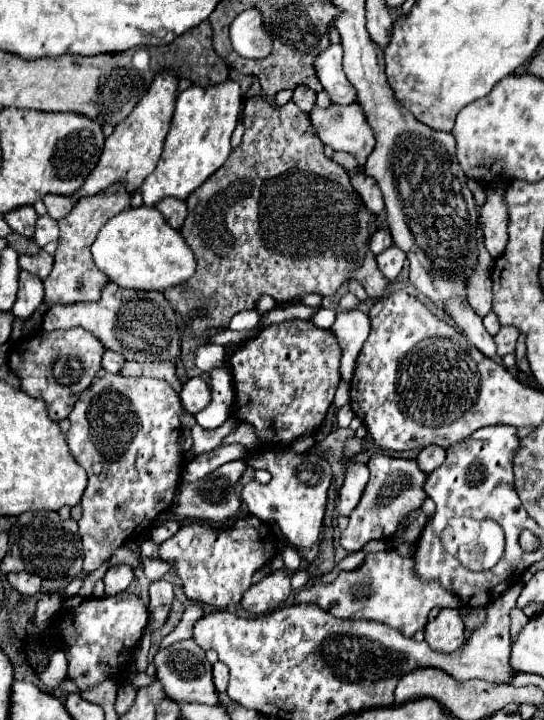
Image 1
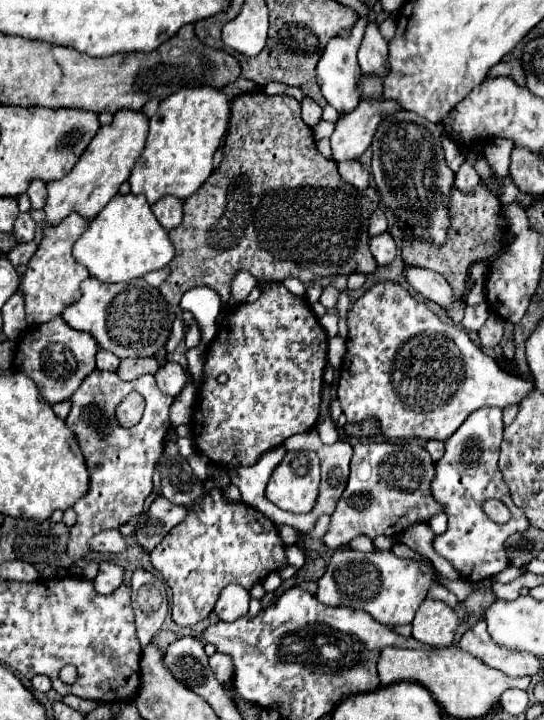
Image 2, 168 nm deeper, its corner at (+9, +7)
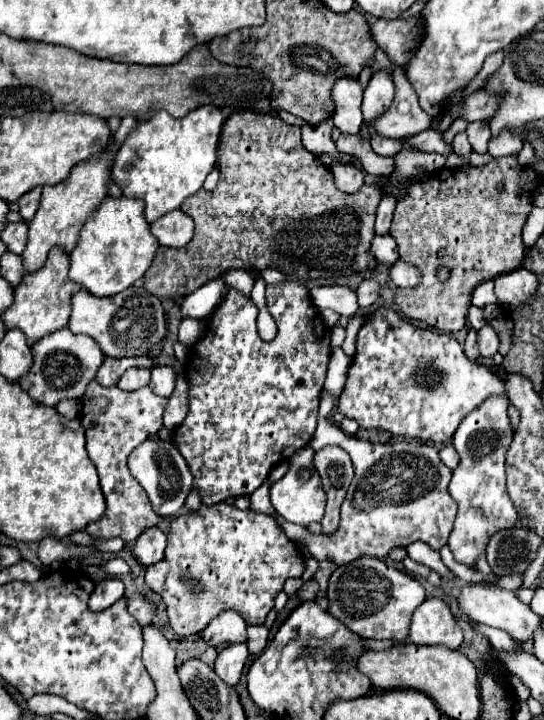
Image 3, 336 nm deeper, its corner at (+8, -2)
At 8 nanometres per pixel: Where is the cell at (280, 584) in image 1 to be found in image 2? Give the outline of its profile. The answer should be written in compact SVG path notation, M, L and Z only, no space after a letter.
M229 584L223 588L223 592L215 604L215 612L217 612L219 620L233 622L249 612L249 600L251 600L249 590L245 590L243 586L237 586L237 584Z

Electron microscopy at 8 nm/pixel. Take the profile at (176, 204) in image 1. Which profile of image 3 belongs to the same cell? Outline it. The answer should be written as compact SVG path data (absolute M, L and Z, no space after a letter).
M176 209L154 221L150 225L150 231L162 247L180 249L186 247L194 235L194 221L184 211Z

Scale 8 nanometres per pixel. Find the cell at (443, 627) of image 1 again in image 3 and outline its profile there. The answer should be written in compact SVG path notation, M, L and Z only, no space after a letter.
M432 597L414 611L408 641L416 645L446 645L448 649L458 649L462 645L462 629L450 607L442 599Z

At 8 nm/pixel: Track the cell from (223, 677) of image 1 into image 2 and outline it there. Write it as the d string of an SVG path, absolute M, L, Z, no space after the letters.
M215 652L215 654L209 658L209 666L211 666L215 678L217 678L221 684L231 680L234 668L233 664L231 664L231 658L229 658L227 654L219 654L219 652Z

